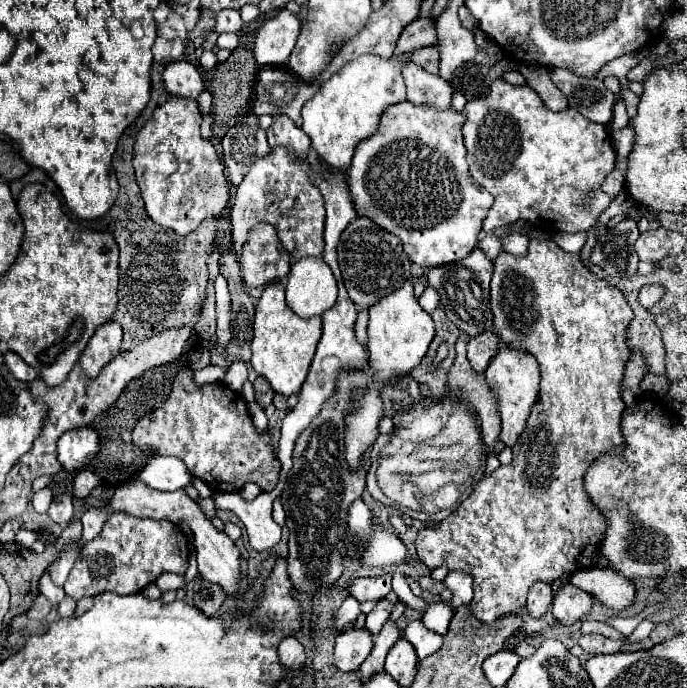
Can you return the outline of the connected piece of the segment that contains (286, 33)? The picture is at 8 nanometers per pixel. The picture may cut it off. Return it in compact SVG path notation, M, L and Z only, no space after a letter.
M283 9L277 17L263 23L255 35L255 61L261 67L281 67L287 63L299 37L299 19Z

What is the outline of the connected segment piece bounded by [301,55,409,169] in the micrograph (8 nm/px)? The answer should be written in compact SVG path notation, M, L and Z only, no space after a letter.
M361 55L347 65L343 65L337 73L327 79L319 91L303 105L303 131L311 137L311 147L319 153L321 161L331 169L345 169L355 153L355 147L365 137L371 137L377 131L377 123L381 121L381 113L389 105L397 105L405 101L405 83L401 77L401 69L409 63L401 55L393 55L389 59Z

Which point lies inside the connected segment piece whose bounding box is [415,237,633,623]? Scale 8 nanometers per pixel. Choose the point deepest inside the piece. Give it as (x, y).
(532, 521)

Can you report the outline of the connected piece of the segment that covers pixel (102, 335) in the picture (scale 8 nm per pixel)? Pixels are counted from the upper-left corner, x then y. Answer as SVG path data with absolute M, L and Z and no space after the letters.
M107 321L97 327L95 335L87 343L83 355L79 357L79 367L87 379L93 379L101 373L101 369L121 353L123 331L115 321Z

